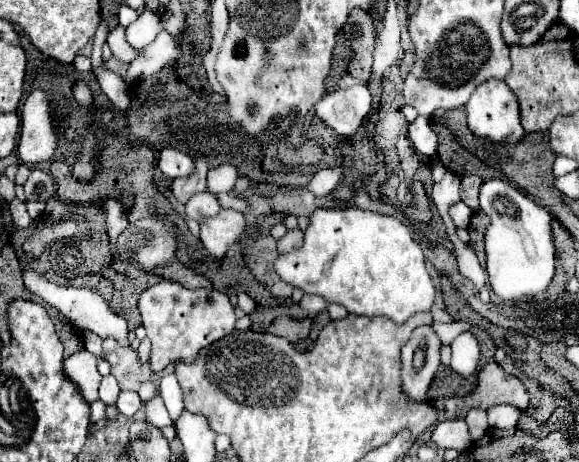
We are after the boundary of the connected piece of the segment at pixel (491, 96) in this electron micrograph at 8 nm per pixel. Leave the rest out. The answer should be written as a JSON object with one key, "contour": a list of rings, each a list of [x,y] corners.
{"contour":[[[488,80],[486,84],[480,84],[472,92],[472,96],[466,104],[466,110],[468,110],[468,128],[478,138],[486,138],[495,144],[502,144],[502,142],[516,144],[526,134],[522,124],[520,124],[518,98],[514,98],[514,92],[508,88],[506,82]]]}

